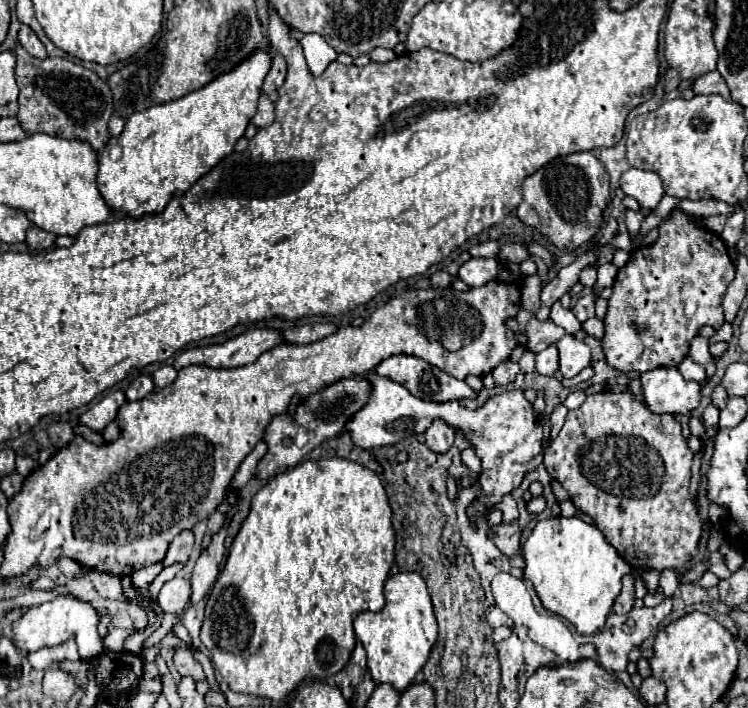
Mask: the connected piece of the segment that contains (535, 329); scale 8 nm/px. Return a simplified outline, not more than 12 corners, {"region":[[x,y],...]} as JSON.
{"region":[[553,320],[527,322],[527,350],[539,354],[565,330]]}

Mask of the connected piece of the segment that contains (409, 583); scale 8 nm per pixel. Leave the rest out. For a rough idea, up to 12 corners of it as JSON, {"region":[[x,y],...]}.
{"region":[[423,578],[385,582],[355,634],[377,684],[409,688],[437,642]]}

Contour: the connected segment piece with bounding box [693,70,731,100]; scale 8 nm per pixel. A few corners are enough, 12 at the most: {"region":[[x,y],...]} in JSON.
{"region":[[717,70],[693,82],[695,94],[719,94],[731,100],[723,76]]}

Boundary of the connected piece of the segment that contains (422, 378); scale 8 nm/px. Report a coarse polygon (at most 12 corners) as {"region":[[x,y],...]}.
{"region":[[389,356],[375,372],[431,402],[474,399],[463,380],[407,356]]}

